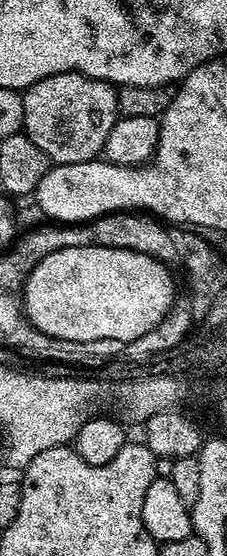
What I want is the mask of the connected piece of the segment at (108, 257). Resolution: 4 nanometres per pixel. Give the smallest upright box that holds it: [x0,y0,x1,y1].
[22,247,177,343]

